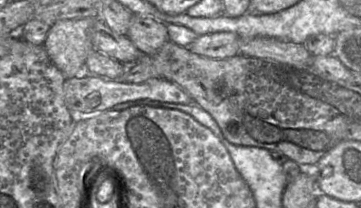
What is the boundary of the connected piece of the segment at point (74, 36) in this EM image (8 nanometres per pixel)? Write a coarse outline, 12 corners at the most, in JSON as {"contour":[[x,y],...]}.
{"contour":[[92,17],[59,20],[43,46],[66,79],[86,70]]}

